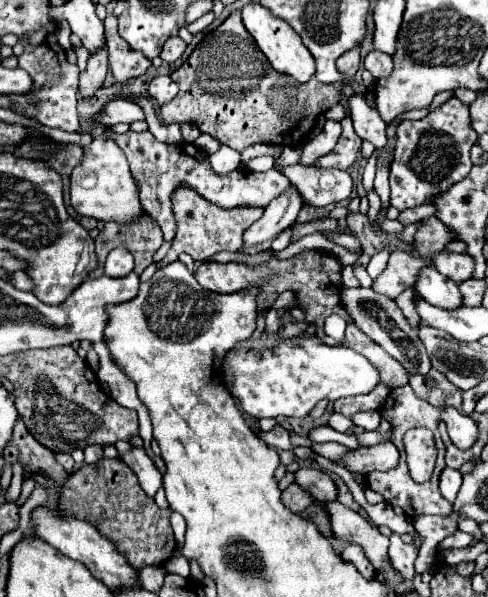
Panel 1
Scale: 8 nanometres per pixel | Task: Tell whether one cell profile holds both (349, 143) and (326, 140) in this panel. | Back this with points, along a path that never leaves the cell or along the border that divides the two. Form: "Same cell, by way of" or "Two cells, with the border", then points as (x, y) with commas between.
Two cells, with the border (318, 166), (319, 159), (326, 157), (336, 147), (342, 131), (341, 121)

